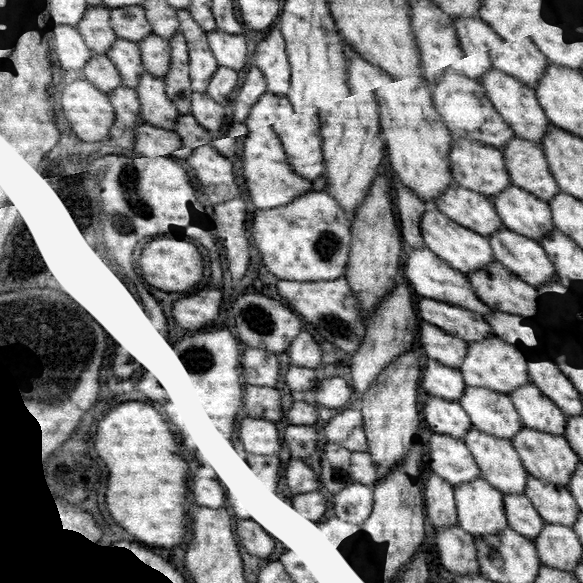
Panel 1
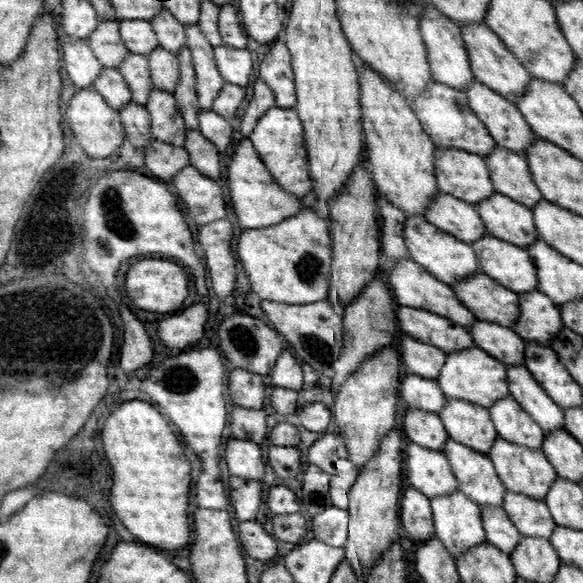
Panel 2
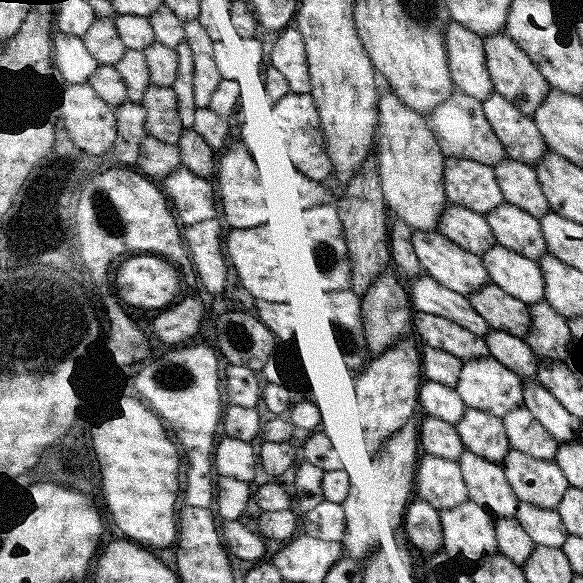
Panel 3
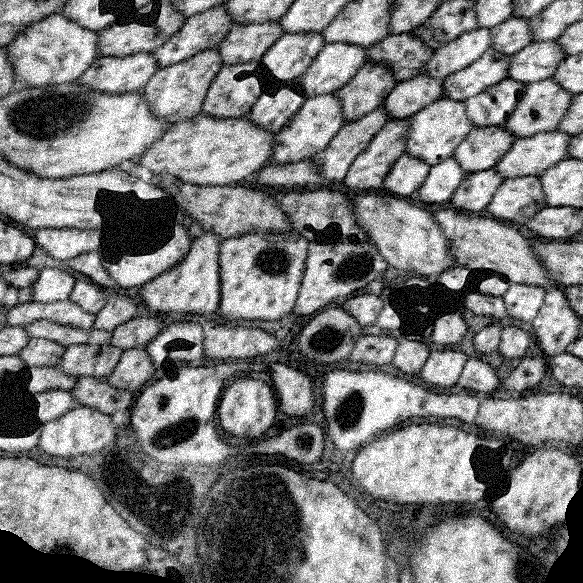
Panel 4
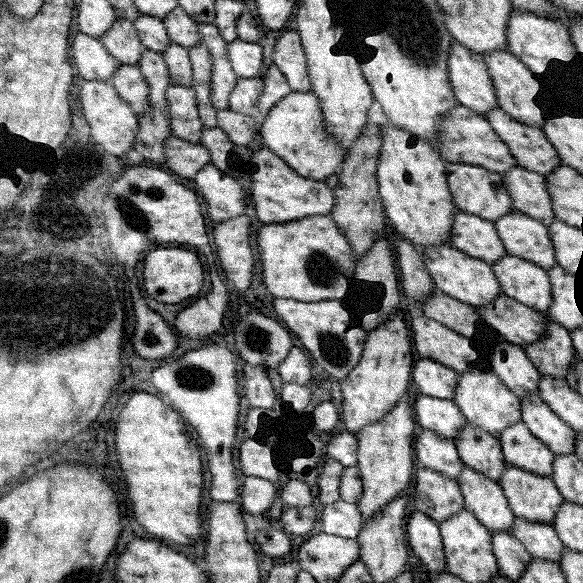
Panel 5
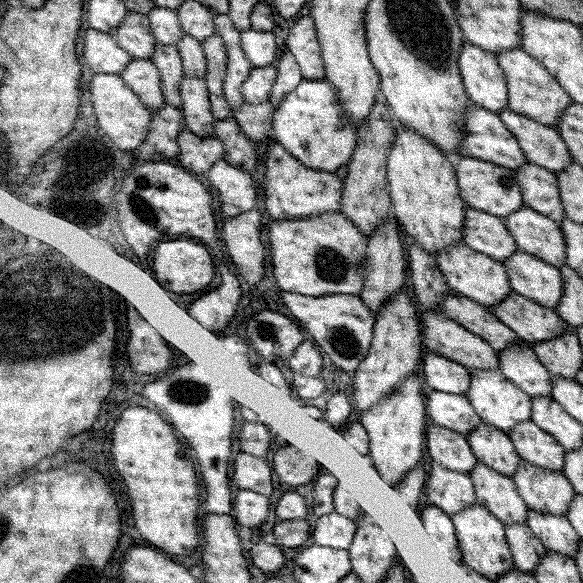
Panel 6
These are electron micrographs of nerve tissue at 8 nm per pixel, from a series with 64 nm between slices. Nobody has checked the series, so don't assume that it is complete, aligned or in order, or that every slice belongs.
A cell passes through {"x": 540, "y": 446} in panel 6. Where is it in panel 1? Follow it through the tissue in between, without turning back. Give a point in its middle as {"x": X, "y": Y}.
{"x": 538, "y": 412}

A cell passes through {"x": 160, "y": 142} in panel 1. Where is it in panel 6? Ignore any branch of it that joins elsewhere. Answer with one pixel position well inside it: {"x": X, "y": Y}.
{"x": 199, "y": 154}

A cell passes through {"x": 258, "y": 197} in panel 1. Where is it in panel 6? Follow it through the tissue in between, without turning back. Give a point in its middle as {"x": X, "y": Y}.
{"x": 292, "y": 192}

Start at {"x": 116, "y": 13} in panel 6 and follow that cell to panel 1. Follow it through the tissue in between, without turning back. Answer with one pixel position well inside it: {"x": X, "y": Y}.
{"x": 67, "y": 7}

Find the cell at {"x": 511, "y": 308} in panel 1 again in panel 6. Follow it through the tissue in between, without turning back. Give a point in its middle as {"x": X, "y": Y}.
{"x": 535, "y": 324}

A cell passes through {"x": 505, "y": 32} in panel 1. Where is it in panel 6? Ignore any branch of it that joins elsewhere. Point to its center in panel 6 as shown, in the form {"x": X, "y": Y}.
{"x": 560, "y": 46}

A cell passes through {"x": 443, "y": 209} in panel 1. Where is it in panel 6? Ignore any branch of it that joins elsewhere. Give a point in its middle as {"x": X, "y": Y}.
{"x": 487, "y": 235}

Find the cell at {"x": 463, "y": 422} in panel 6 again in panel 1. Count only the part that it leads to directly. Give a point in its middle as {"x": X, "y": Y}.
{"x": 441, "y": 381}

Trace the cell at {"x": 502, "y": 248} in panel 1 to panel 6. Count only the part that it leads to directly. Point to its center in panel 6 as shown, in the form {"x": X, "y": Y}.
{"x": 534, "y": 279}

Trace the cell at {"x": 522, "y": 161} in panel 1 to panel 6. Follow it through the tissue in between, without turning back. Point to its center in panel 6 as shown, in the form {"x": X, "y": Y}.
{"x": 541, "y": 193}

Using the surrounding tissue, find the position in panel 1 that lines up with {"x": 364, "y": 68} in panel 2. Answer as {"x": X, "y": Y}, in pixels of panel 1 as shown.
{"x": 361, "y": 70}

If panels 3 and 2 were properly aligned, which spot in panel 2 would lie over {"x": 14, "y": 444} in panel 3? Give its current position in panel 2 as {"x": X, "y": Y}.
{"x": 28, "y": 447}

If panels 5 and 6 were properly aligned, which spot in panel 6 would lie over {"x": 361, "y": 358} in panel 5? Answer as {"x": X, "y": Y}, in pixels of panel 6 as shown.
{"x": 368, "y": 349}

